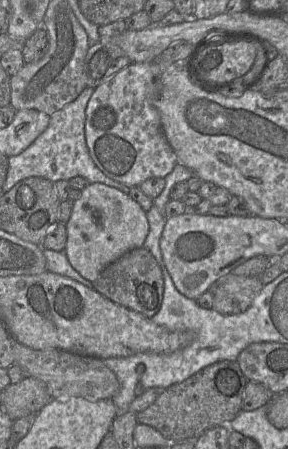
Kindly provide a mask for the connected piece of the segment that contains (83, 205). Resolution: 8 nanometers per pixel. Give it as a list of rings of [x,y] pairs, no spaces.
[[[89,183],[82,190],[65,225],[67,258],[72,267],[91,282],[96,281],[109,264],[134,249],[142,248],[149,233],[147,212],[128,194],[102,183]]]

